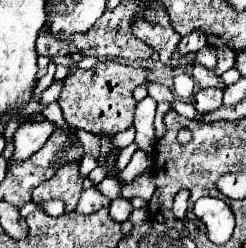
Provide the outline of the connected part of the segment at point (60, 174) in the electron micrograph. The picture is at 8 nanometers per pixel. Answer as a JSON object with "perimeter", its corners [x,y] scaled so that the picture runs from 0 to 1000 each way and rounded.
{"perimeter":[[[321,645],[256,661],[207,726],[167,738],[130,778],[130,810],[199,810],[240,798],[272,823],[272,855],[305,847],[329,774],[337,774],[337,710],[321,694]]]}

